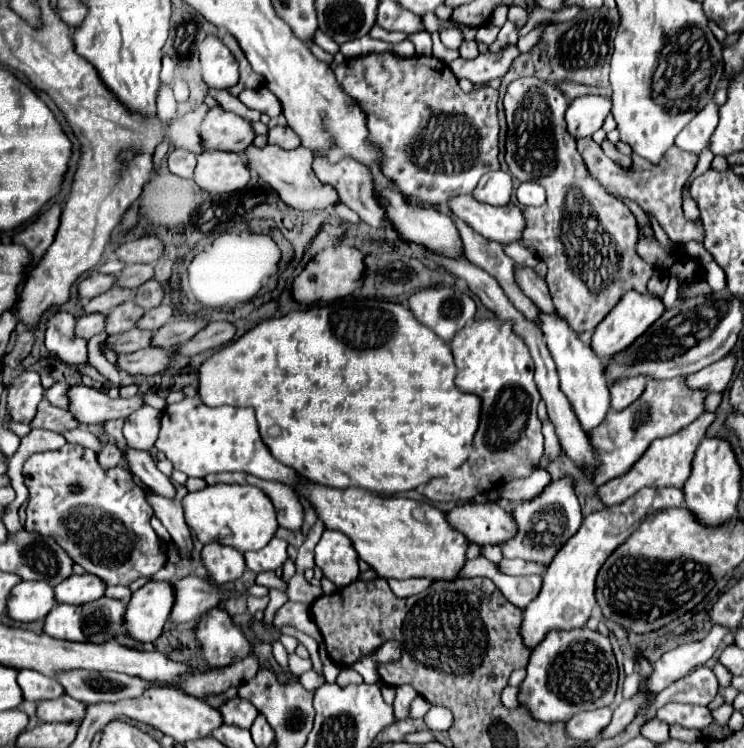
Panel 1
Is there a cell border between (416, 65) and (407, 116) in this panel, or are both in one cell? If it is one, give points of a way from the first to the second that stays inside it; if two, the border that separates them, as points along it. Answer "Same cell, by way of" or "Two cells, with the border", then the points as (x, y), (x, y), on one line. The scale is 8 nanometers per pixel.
Same cell, by way of (419, 89), (407, 105)

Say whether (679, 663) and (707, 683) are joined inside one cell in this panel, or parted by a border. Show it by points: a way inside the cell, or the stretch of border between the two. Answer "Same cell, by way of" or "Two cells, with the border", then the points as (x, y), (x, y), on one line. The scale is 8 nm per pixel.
Two cells, with the border (656, 695), (659, 695), (659, 692), (668, 688), (671, 684), (674, 684), (679, 678), (687, 676), (695, 668), (709, 664)

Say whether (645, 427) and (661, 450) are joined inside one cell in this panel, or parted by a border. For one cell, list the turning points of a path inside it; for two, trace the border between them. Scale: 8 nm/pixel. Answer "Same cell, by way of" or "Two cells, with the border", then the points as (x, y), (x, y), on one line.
Two cells, with the border (628, 472), (633, 467), (633, 464), (636, 464), (639, 458), (647, 451), (647, 448), (650, 448), (653, 440), (675, 435), (691, 423)

